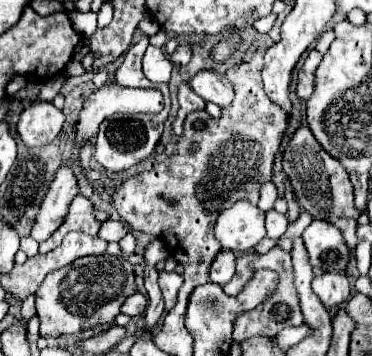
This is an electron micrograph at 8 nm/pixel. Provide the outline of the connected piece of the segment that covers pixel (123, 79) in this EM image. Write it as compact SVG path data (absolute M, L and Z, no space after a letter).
M142 36L134 46L130 46L122 66L114 74L114 84L128 86L128 88L154 88L158 82L152 82L142 72L142 54L149 45L148 36Z

